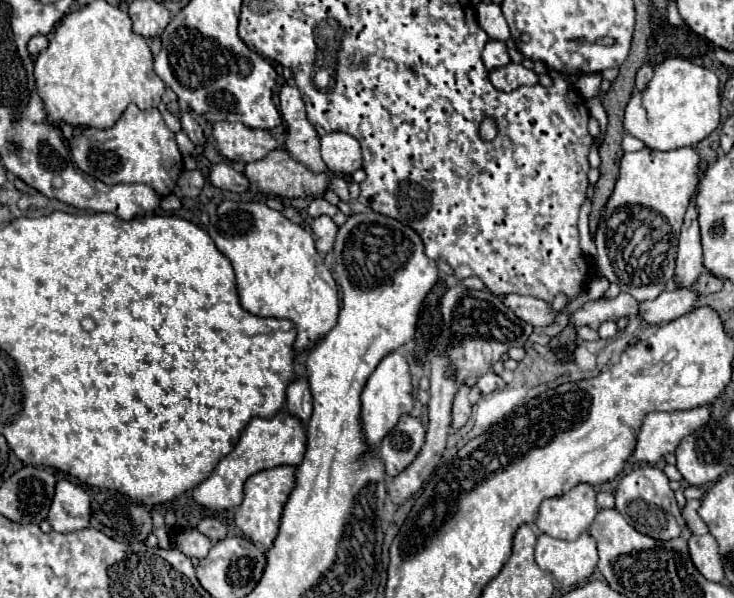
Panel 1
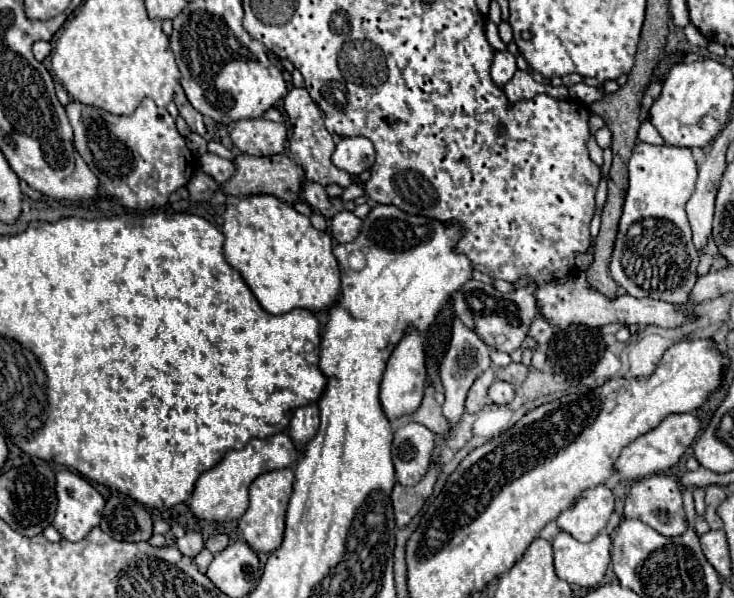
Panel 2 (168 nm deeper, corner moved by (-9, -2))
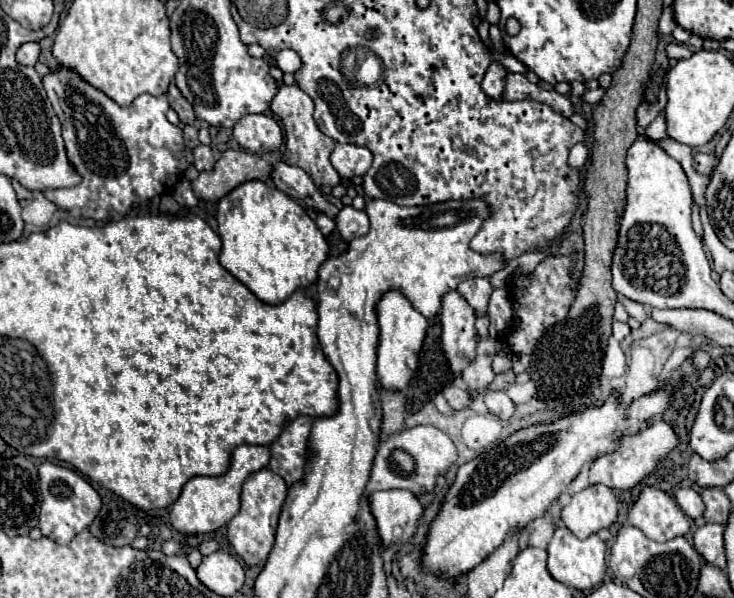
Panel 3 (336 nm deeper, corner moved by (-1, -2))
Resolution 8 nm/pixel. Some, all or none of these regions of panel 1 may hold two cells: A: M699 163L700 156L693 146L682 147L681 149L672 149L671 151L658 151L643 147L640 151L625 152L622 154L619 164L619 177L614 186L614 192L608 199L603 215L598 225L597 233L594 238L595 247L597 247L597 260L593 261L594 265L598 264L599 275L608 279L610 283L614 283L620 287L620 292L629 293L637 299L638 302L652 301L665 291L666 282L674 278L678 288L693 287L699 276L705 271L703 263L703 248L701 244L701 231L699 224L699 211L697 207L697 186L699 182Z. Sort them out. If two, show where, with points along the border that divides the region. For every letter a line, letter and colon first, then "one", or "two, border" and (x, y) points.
A: two, border (695, 193), (689, 198), (689, 202), (682, 215), (674, 277)

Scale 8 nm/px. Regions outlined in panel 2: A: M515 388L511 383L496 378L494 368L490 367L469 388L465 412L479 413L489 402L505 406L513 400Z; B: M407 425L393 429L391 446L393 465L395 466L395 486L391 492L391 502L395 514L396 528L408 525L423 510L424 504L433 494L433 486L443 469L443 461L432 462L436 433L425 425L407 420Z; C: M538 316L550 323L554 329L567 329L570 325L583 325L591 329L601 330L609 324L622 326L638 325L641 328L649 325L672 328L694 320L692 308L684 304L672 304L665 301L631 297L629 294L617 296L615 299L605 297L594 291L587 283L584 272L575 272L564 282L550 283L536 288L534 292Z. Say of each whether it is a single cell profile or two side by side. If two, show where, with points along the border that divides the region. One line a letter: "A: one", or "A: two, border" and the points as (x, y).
A: two, border (496, 379), (487, 389), (487, 399), (489, 401)
B: two, border (432, 462), (417, 483), (402, 485), (398, 481), (396, 482)
C: one

